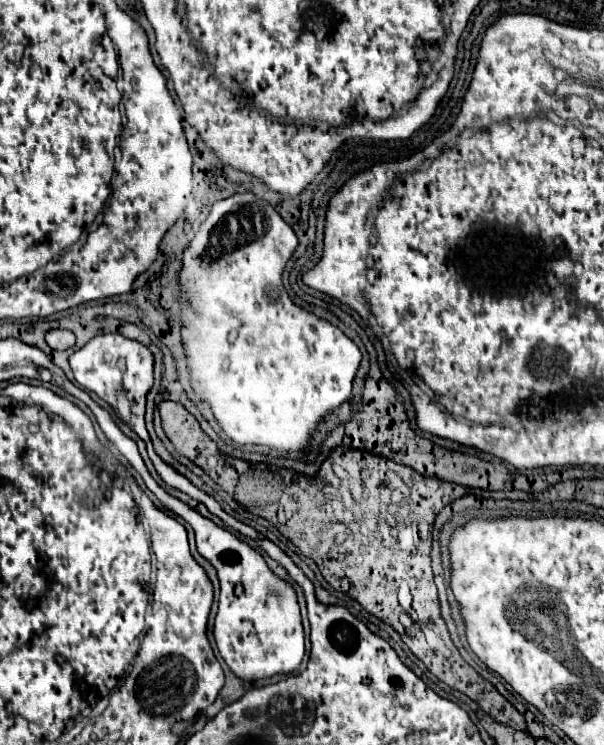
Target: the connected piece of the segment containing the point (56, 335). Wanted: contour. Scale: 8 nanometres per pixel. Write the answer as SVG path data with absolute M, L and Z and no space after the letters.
M51 330L47 332L45 340L53 350L67 350L75 344L75 336L69 330Z

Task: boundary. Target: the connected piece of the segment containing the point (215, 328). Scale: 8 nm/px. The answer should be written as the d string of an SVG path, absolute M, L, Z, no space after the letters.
M251 192L235 194L235 196L229 196L225 200L215 202L209 216L199 226L199 230L195 232L195 236L191 238L189 246L183 252L181 270L179 270L179 276L177 276L177 286L179 286L177 306L179 306L179 320L181 320L181 344L183 344L183 352L185 352L185 358L187 358L191 388L201 402L209 404L209 408L211 408L217 424L225 432L225 436L229 440L233 440L235 444L263 444L263 446L269 446L269 448L275 448L275 450L281 450L281 452L309 454L313 434L315 434L317 426L321 426L333 410L337 410L343 402L347 402L351 398L353 378L357 376L363 354L357 348L357 344L347 334L343 334L337 326L333 326L331 322L327 322L327 320L307 312L305 308L297 306L289 298L289 294L285 292L283 270L285 270L285 264L289 262L289 258L293 256L293 252L297 250L297 244L299 242L297 242L297 236L291 230L291 226L283 222L283 218L273 210L271 204L267 204L265 200L259 202Z

